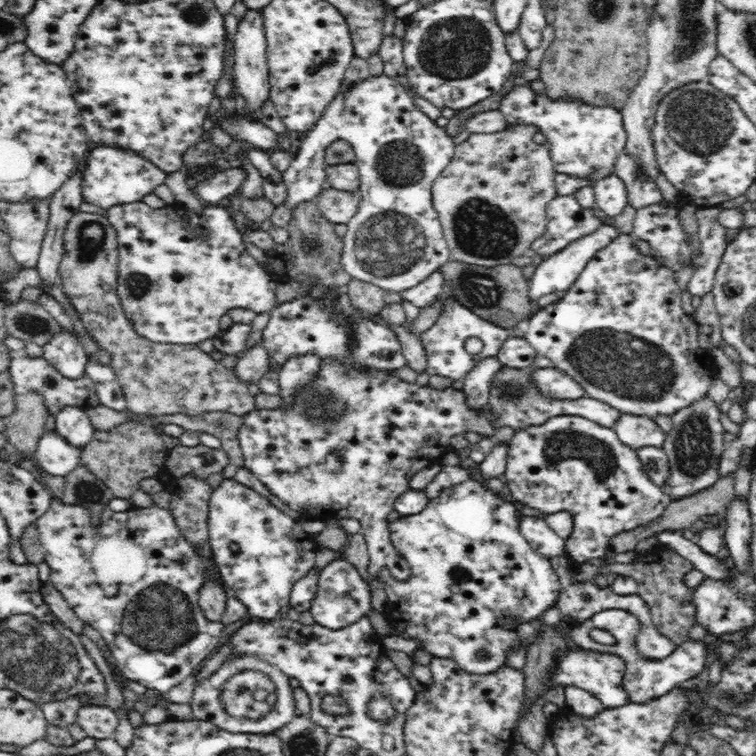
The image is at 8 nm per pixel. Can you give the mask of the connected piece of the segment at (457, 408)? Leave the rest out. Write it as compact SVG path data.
M324 358L321 360L318 374L314 376L308 384L308 390L302 386L296 388L294 392L294 406L286 406L286 410L258 410L254 409L242 416L242 426L238 428L238 441L242 452L244 452L245 468L248 469L278 500L282 500L286 506L290 507L294 512L297 512L301 518L306 518L309 521L324 521L330 518L356 518L361 525L361 533L364 535L368 550L369 564L368 574L369 582L380 579L379 570L388 569L394 578L404 582L408 580L411 574L408 562L398 554L398 551L392 546L390 540L390 530L388 530L388 512L392 511L392 504L395 504L397 498L411 489L410 481L420 472L429 466L437 464L442 457L445 457L448 450L436 450L436 448L448 448L451 446L450 438L454 434L462 434L462 432L480 432L482 436L490 437L494 435L494 425L497 422L497 416L494 414L492 407L490 410L482 412L472 412L473 407L469 406L466 400L466 395L463 390L453 389L452 387L444 390L436 390L432 386L420 386L416 383L406 384L400 382L396 376L390 376L388 372L376 372L372 376L366 376L362 372L354 372L354 370L346 370L340 363L333 362L332 358Z

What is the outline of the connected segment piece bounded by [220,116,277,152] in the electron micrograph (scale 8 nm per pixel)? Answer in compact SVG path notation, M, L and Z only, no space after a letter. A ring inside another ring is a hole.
M244 116L243 118L226 118L222 120L220 128L224 129L228 136L244 140L256 149L267 152L277 149L277 133L264 123L260 124L260 120L250 122L250 120L244 120Z

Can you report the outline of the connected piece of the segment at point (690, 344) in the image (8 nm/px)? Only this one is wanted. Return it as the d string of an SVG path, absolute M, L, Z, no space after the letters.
M622 233L609 246L603 247L602 250L594 254L592 260L588 261L588 264L586 264L574 284L565 293L561 294L559 301L534 311L523 326L525 331L524 337L532 345L532 348L535 348L538 355L550 359L554 368L568 373L574 381L578 382L586 390L584 392L586 397L605 402L622 413L648 416L650 418L658 415L672 416L678 410L690 406L692 402L698 402L700 398L708 396L710 380L717 377L715 357L711 351L702 349L698 345L699 324L682 309L680 298L682 298L683 290L676 283L674 271L666 268L652 256L642 255L638 248L634 246L634 240L636 238L631 234Z

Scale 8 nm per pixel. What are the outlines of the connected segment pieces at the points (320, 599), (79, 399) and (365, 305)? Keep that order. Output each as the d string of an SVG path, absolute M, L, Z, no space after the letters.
M342 558L332 560L319 572L319 582L309 613L316 623L331 630L353 625L360 618L366 616L371 607L370 586L362 579L360 571L348 560Z
M30 356L12 358L9 371L14 384L20 384L26 390L33 390L43 396L45 407L49 414L57 415L66 406L78 406L85 410L101 404L95 384L88 375L84 374L84 376L76 378L76 380L70 380L62 376L53 366L50 366L50 363L46 362L43 356L40 358L32 358Z
M352 279L344 287L344 291L354 308L359 308L373 317L378 317L381 310L390 302L402 302L400 293L388 292L358 279Z

